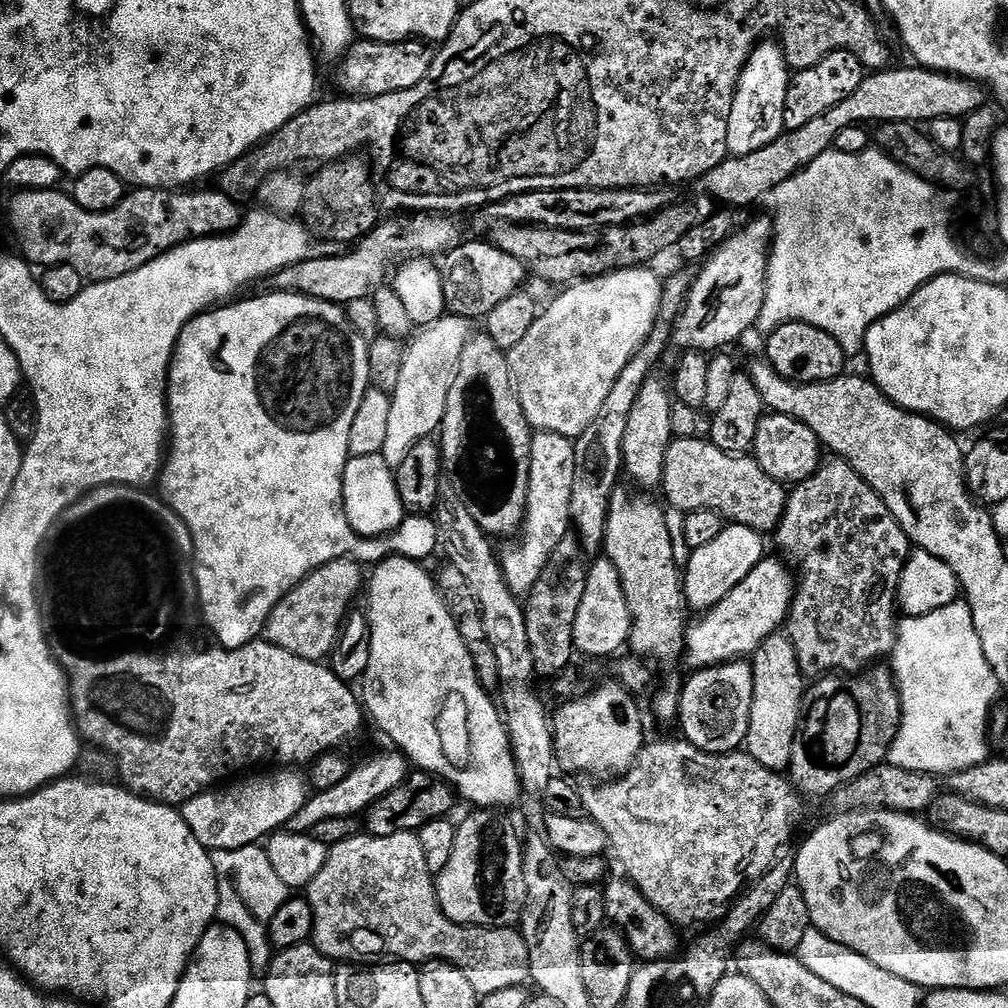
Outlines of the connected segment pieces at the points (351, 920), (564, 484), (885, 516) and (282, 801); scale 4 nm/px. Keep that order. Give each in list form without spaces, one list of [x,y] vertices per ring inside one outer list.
[[[417,833],[390,834],[390,838],[361,834],[331,845],[322,870],[318,870],[318,878],[308,883],[306,899],[312,908],[311,943],[333,962],[391,958],[396,962],[419,966],[430,960],[445,960],[466,974],[470,986],[474,986],[480,996],[529,983],[530,954],[526,950],[523,934],[515,927],[469,928],[466,924],[455,924],[444,916],[436,900],[436,886],[426,866],[426,854],[422,854],[422,842]]]
[[[536,432],[530,446],[530,478],[528,479],[528,505],[524,515],[520,541],[508,544],[499,553],[500,569],[504,572],[504,581],[517,597],[527,597],[532,591],[534,582],[538,582],[538,574],[546,566],[554,546],[562,542],[562,538],[569,535],[572,515],[570,514],[570,489],[574,486],[574,443],[569,437],[553,432]]]
[[[839,458],[821,459],[820,467],[810,480],[805,480],[803,484],[795,485],[788,492],[788,505],[784,511],[784,517],[774,533],[776,544],[785,552],[787,563],[794,566],[795,571],[801,572],[804,577],[799,577],[796,590],[792,598],[792,609],[788,612],[786,621],[786,634],[792,639],[794,650],[798,654],[798,666],[804,671],[805,677],[819,678],[829,674],[859,674],[865,668],[891,657],[892,648],[896,645],[896,633],[898,631],[898,593],[900,590],[900,579],[904,564],[908,560],[910,551],[910,541],[907,534],[898,526],[894,514],[882,502],[882,498],[865,480],[859,476],[849,465],[847,460]]]
[[[264,770],[261,776],[248,774],[237,784],[233,782],[217,786],[190,798],[182,806],[186,826],[202,842],[202,846],[212,852],[245,848],[279,832],[302,810],[310,795],[305,777],[296,770]]]

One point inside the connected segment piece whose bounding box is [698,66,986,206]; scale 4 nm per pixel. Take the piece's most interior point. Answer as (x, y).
(915, 94)

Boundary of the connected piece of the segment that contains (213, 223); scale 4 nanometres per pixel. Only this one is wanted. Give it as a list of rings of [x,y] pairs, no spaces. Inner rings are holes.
[[[51,188],[20,190],[15,193],[8,208],[8,220],[16,235],[19,255],[33,265],[69,264],[89,281],[99,282],[130,274],[146,262],[169,252],[179,244],[192,240],[204,240],[207,236],[222,236],[234,231],[242,223],[242,211],[235,199],[219,190],[192,192],[196,190],[165,190],[163,188],[136,188],[129,191],[124,201],[109,212],[87,212],[74,202],[67,191]]]

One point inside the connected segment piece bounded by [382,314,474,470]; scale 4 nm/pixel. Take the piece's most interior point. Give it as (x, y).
(418, 407)

